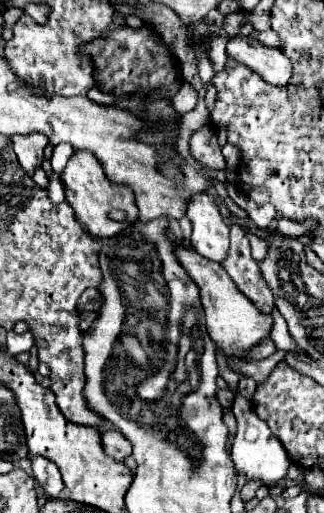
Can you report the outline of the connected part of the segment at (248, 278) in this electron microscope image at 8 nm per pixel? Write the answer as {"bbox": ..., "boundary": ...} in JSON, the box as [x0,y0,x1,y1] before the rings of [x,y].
{"bbox":[221,226,273,314],"boundary":[[[231,226],[231,248],[225,262],[221,262],[237,288],[255,304],[261,312],[271,314],[273,294],[267,288],[259,272],[259,262],[251,258],[251,246],[247,234],[239,226]]]}

